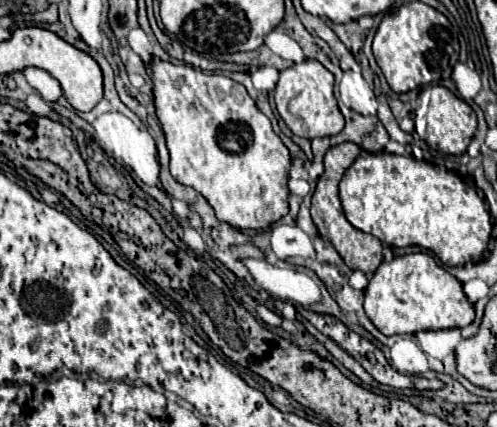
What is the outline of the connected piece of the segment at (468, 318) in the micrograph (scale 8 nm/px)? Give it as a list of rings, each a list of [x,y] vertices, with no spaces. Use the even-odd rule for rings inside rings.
[[[410,253],[382,261],[364,289],[364,311],[384,335],[454,329],[474,321],[474,307],[468,303],[462,283],[428,253]]]

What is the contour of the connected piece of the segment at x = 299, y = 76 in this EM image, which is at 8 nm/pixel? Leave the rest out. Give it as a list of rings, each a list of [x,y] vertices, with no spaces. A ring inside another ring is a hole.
[[[306,59],[300,65],[280,71],[280,79],[274,89],[274,101],[284,123],[298,137],[330,137],[344,129],[344,117],[334,99],[334,75],[314,59]]]

